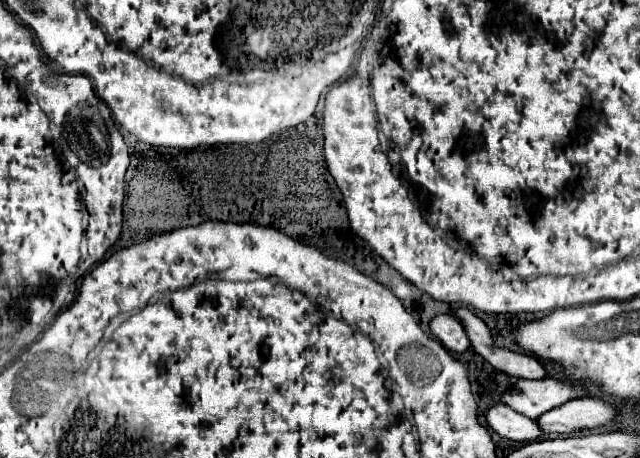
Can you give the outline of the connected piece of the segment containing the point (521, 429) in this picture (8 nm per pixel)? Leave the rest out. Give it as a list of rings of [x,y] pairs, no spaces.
[[[495,404],[493,408],[489,408],[487,422],[499,436],[517,442],[533,442],[545,436],[535,420],[525,418],[523,414],[511,410],[505,404]]]

